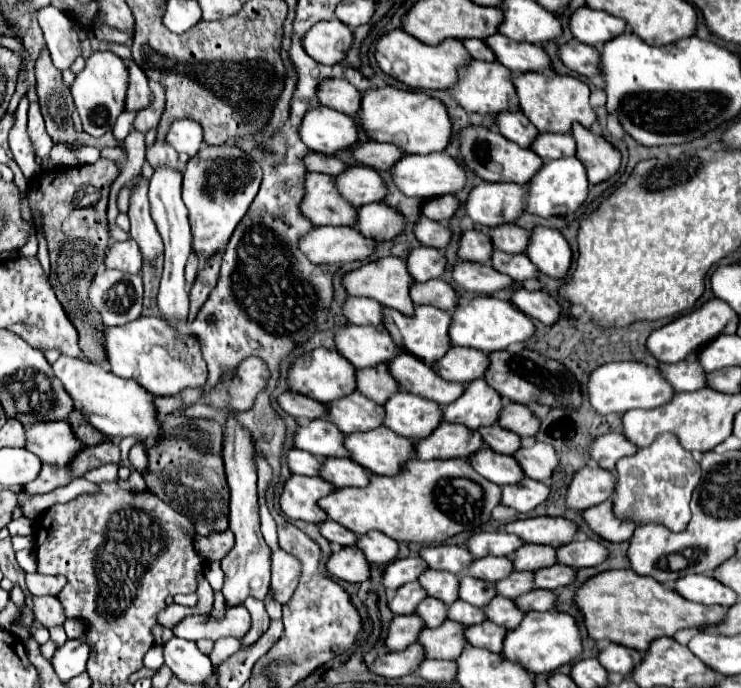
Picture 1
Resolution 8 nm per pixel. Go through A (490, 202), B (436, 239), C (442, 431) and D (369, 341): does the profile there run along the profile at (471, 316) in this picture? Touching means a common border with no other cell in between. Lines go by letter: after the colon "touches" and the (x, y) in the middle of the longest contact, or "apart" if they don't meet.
A: apart
B: apart
C: apart
D: apart

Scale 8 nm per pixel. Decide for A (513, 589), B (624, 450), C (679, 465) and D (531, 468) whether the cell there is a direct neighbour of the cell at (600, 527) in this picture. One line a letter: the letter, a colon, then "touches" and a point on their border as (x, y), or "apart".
A: apart
B: apart
C: touches (621, 518)
D: apart

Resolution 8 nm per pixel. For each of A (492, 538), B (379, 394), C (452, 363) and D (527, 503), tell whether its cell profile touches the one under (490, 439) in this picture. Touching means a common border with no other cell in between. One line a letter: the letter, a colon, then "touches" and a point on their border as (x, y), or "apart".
A: apart
B: apart
C: apart
D: apart

